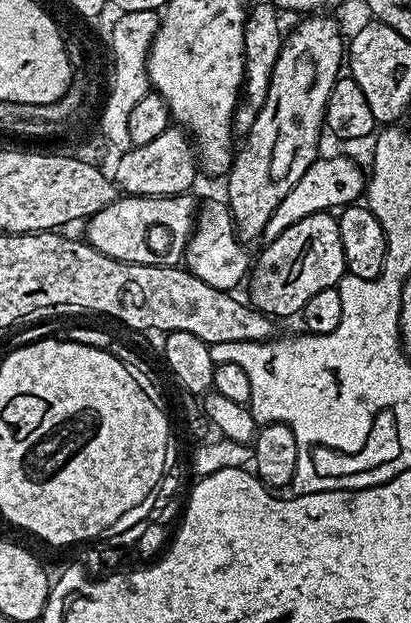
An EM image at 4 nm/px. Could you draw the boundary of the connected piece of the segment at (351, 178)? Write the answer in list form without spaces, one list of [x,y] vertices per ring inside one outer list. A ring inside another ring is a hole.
[[[342,155],[315,159],[308,173],[304,173],[304,177],[300,177],[300,181],[296,181],[296,185],[288,189],[288,197],[284,197],[284,201],[276,205],[272,217],[268,217],[268,225],[264,225],[260,236],[261,242],[267,244],[276,241],[276,237],[280,237],[280,233],[284,233],[288,225],[296,225],[298,218],[303,215],[311,215],[317,211],[333,212],[335,209],[357,204],[363,198],[367,182],[363,168],[361,171],[352,160],[345,159]]]

